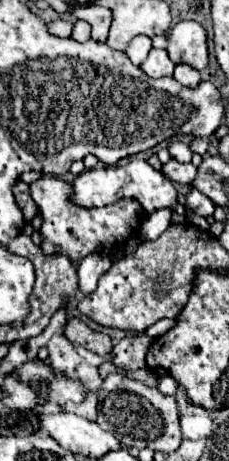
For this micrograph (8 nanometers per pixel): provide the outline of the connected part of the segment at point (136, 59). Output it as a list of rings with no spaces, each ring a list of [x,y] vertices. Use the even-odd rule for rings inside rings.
[[[138,35],[138,37],[134,37],[134,39],[130,41],[130,45],[128,45],[128,49],[126,49],[126,55],[130,57],[130,61],[132,61],[134,65],[142,65],[144,59],[148,57],[150,49],[152,49],[152,39],[146,37],[146,35]]]

